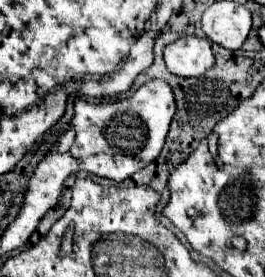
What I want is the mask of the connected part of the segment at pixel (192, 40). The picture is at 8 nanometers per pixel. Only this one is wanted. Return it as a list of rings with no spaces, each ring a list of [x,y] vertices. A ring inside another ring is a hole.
[[[182,36],[164,48],[164,60],[172,74],[192,78],[214,66],[212,44],[206,38]]]

